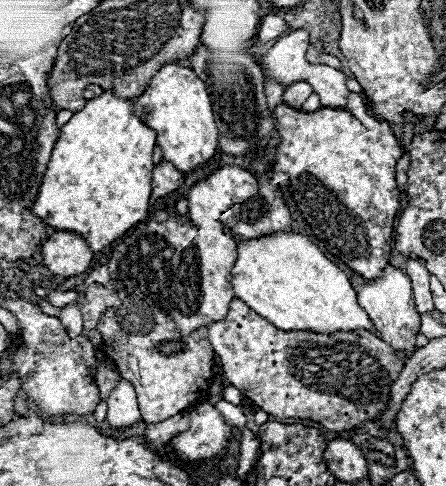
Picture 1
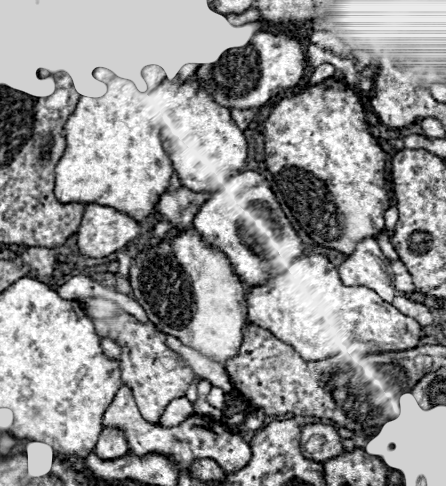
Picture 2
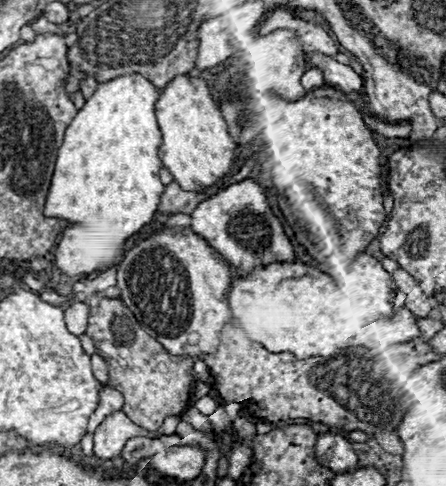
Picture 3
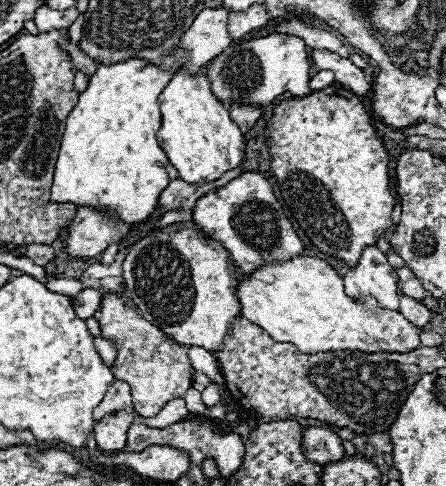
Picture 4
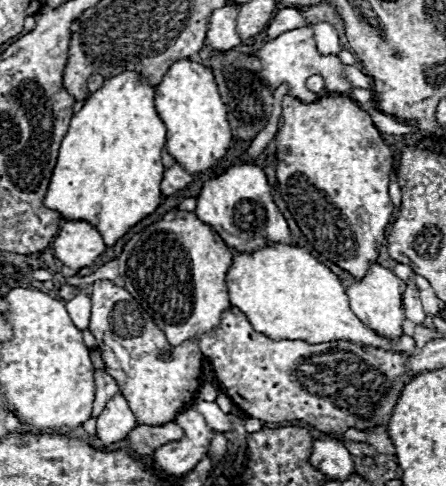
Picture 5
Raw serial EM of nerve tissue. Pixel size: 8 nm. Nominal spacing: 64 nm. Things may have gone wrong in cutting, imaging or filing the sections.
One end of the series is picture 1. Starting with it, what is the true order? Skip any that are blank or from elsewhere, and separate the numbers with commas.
1, 5, 3, 4, 2

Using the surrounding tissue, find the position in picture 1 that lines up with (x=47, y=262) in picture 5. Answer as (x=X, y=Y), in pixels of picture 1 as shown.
(x=38, y=268)

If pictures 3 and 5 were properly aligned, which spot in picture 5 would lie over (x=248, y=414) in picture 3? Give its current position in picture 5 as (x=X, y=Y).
(x=239, y=413)

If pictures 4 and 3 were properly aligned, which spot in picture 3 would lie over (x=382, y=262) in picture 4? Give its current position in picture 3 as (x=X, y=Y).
(x=373, y=261)

